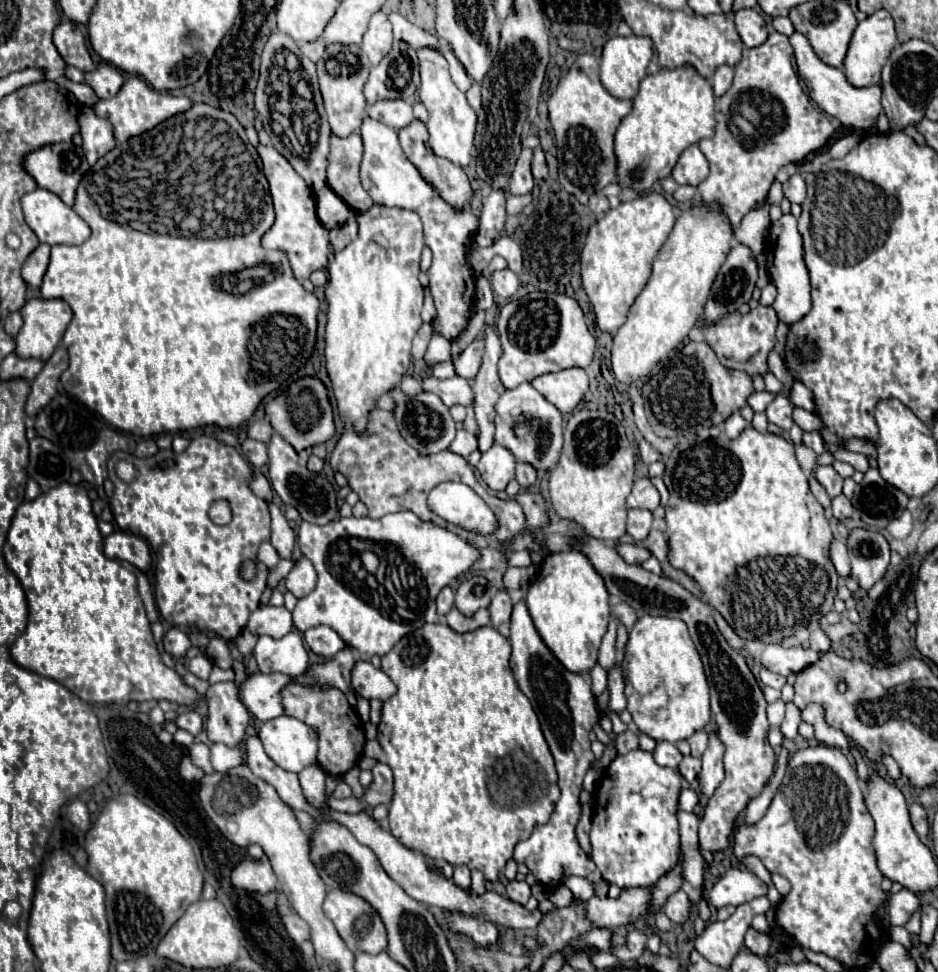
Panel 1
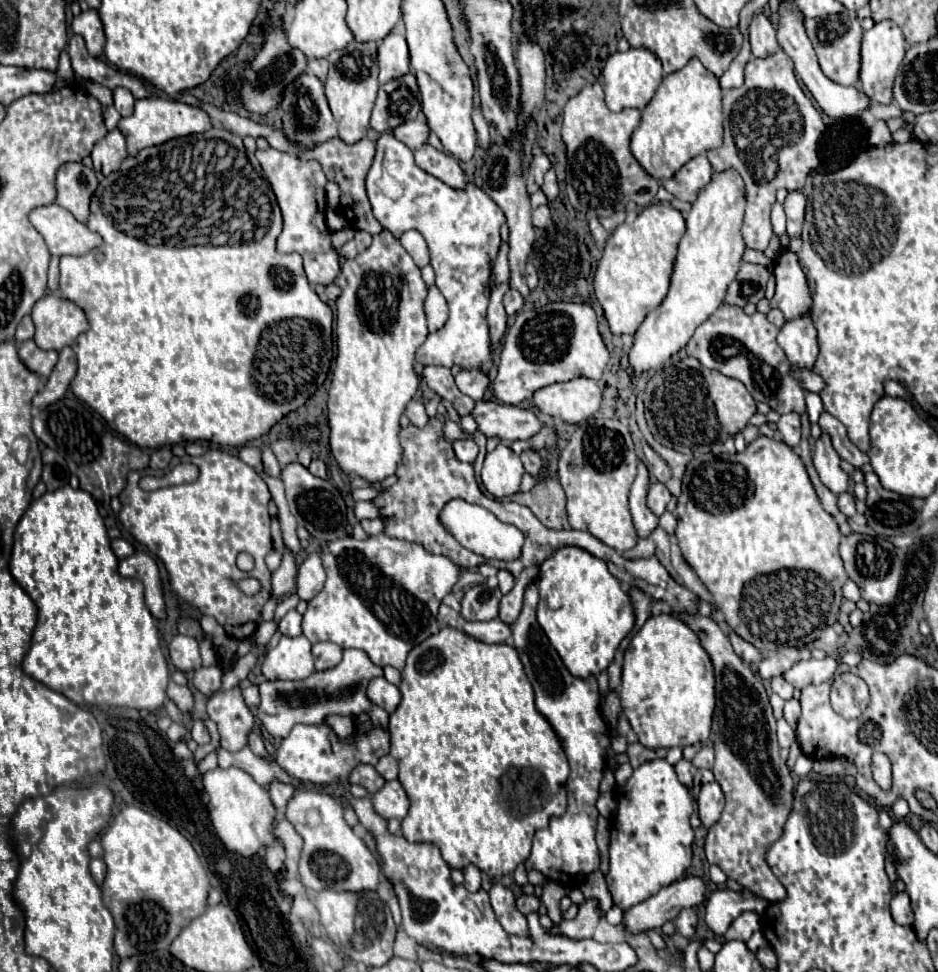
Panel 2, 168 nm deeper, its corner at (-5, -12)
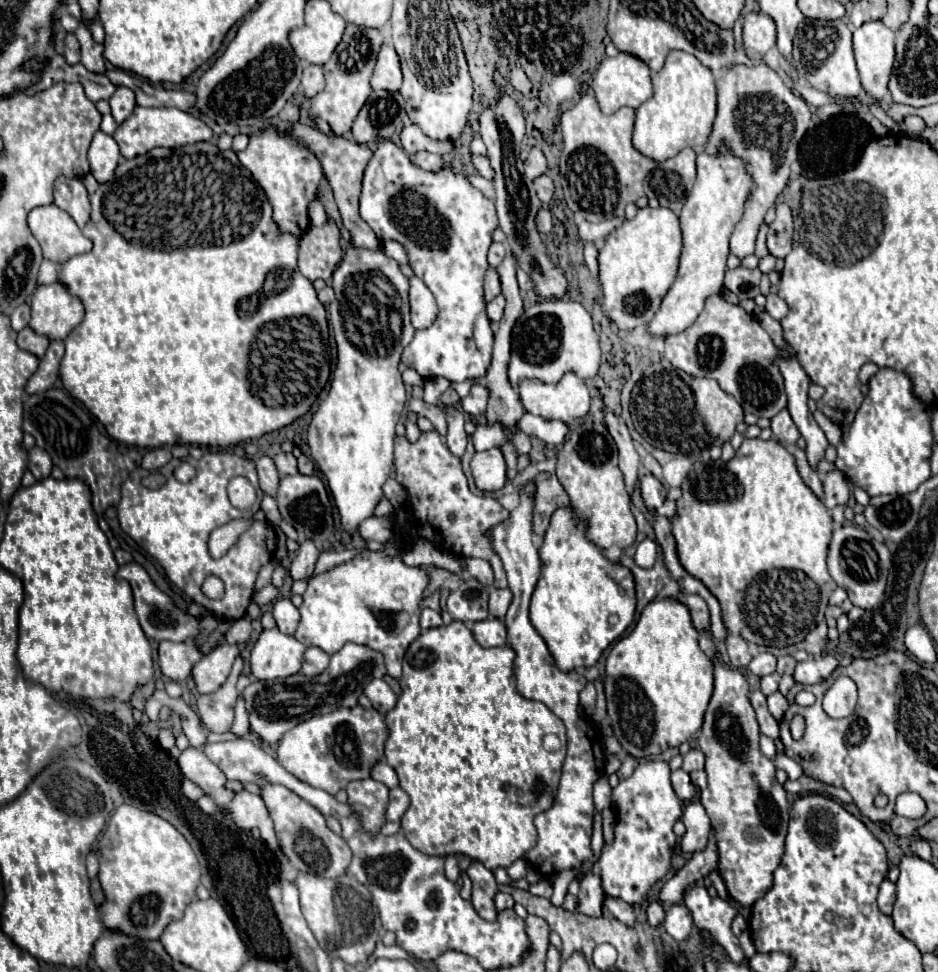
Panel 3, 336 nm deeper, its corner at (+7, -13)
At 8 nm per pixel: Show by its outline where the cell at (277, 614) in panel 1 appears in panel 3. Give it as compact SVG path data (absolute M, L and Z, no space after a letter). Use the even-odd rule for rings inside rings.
M280 598L276 600L272 608L272 616L276 620L276 626L284 634L294 634L298 622L300 622L300 612L298 608L290 602L290 598Z

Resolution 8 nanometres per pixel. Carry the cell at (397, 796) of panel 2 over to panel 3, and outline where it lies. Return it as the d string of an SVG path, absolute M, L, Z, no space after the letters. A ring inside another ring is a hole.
M392 788L390 790L390 798L388 798L388 808L386 808L386 820L392 820L392 822L398 822L402 818L402 814L406 812L410 804L410 798L408 794L402 790L402 788Z

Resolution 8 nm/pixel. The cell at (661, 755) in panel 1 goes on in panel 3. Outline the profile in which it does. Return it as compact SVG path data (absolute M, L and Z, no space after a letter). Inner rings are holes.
M682 768L678 770L672 770L672 788L676 792L676 796L682 800L682 802L688 802L696 796L696 788L694 784L690 782L690 776L688 772L684 772Z

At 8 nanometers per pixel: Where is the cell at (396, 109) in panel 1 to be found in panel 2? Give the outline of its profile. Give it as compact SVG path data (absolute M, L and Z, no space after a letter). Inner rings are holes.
M408 121L400 127L394 129L394 135L406 143L410 149L420 149L422 145L428 143L428 135L430 135L430 127L424 121Z

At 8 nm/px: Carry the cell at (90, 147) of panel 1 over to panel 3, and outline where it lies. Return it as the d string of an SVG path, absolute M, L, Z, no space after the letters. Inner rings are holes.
M96 132L94 140L88 150L88 162L90 162L90 172L92 176L102 184L112 178L112 172L120 160L118 144L112 136L104 132Z

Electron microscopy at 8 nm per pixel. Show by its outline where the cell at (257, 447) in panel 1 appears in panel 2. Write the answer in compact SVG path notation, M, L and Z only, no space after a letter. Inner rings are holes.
M264 447L264 457L262 457L262 461L264 461L264 469L266 469L266 473L268 473L270 477L280 477L282 467L280 467L276 455L274 455L268 447Z

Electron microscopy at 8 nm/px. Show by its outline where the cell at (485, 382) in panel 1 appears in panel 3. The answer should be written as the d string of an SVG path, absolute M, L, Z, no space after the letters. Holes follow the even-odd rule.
M488 268L486 280L484 280L484 300L486 300L486 304L488 304L490 300L494 300L498 294L500 294L500 280L498 280L498 276L496 276L496 270Z

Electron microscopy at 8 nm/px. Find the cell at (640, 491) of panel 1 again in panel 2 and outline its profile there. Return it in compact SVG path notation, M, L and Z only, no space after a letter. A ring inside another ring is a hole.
M652 483L648 489L648 507L652 509L654 515L662 515L668 501L672 499L668 487L664 483Z

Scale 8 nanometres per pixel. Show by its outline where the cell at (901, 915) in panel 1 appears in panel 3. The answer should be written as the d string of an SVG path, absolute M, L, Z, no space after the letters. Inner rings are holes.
M884 880L880 884L880 894L878 894L878 908L880 908L880 912L890 916L894 900L896 900L896 886L890 880Z

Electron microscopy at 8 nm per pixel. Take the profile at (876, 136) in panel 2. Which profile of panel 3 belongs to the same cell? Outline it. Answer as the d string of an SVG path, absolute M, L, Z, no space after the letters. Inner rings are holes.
M880 20L866 22L854 30L854 56L862 88L874 100L882 100L888 90L888 76L894 62L894 32Z

